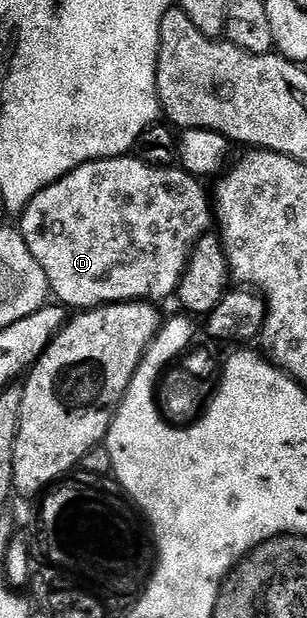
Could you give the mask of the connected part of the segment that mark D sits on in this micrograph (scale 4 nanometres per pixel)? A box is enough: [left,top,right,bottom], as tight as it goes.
[18,155,214,310]

